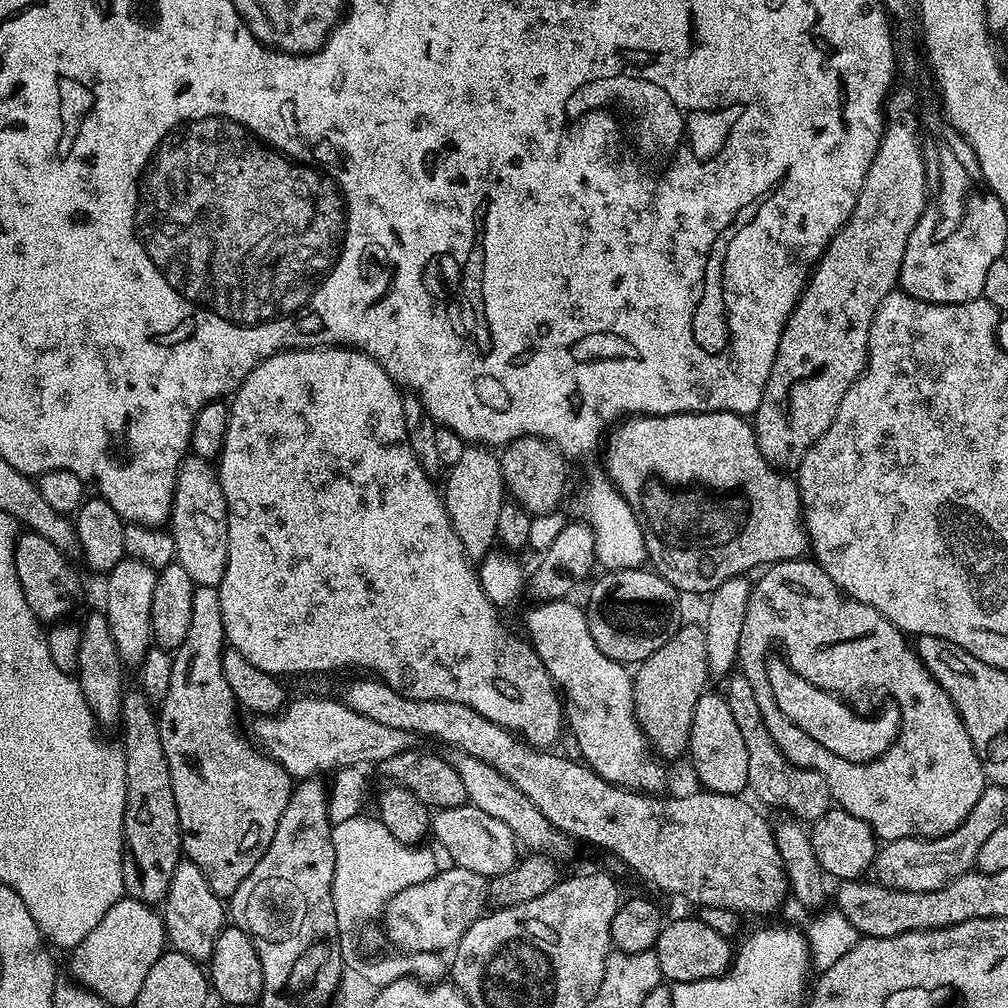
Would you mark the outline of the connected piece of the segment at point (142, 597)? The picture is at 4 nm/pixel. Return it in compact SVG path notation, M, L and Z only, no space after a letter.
M125 556L106 573L108 585L104 588L102 611L108 619L110 634L114 634L114 646L118 646L118 658L121 665L138 666L146 658L148 649L153 647L152 639L152 603L157 569L146 562Z

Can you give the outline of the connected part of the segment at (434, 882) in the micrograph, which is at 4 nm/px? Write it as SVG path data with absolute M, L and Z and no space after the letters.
M448 866L448 869L440 870L436 873L435 876L429 878L428 881L419 882L419 884L414 886L409 886L406 890L402 890L401 893L395 894L390 900L388 904L385 905L382 911L382 921L384 920L384 932L388 935L388 940L393 944L393 949L399 950L404 954L419 954L421 952L436 952L443 953L445 951L444 948L448 948L447 950L455 949L456 944L462 938L462 934L466 934L466 930L468 927L477 920L478 917L482 915L486 908L486 880L485 877L479 876L478 874L474 874L474 870L466 870L465 868L458 868L455 866Z

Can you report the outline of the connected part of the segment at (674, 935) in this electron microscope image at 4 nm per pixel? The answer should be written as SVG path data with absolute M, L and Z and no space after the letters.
M707 919L672 920L669 924L667 921L661 927L654 951L663 979L673 984L723 976L734 963L734 948L730 940L718 934Z

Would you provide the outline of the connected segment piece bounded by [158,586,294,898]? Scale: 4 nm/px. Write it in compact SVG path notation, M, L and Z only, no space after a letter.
M198 586L194 590L194 602L190 602L190 630L186 630L182 646L175 649L172 657L174 671L170 673L170 691L164 695L164 703L159 705L158 719L162 750L166 750L174 802L178 806L183 855L202 870L216 896L231 898L234 890L242 886L242 878L246 878L246 874L258 866L262 854L266 854L274 830L278 830L278 818L282 818L282 810L286 810L286 802L292 797L294 780L278 762L265 756L247 735L236 733L237 700L222 670L225 647L220 589Z

